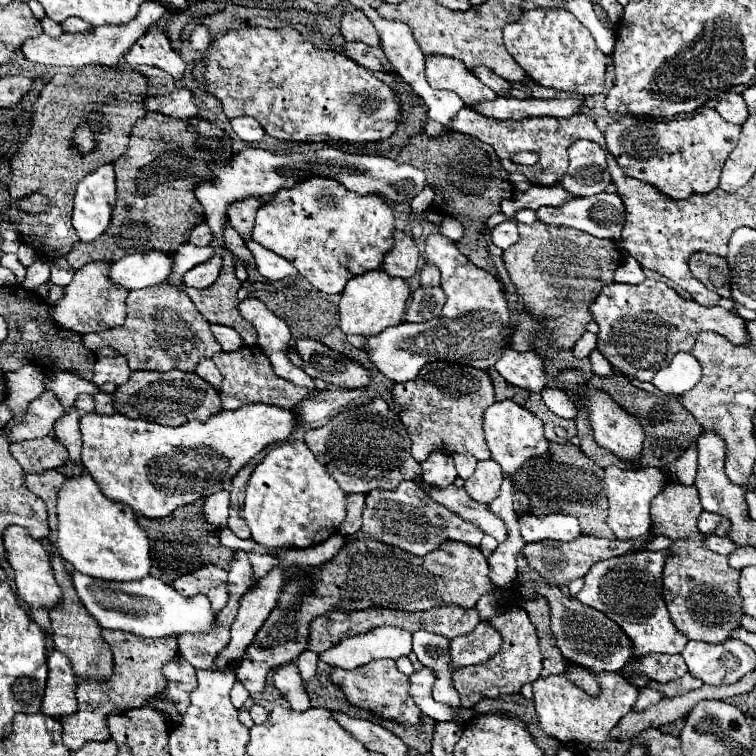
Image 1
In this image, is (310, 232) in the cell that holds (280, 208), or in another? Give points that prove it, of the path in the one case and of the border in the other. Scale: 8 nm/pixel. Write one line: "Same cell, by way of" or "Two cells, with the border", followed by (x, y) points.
Same cell, by way of (295, 223)

